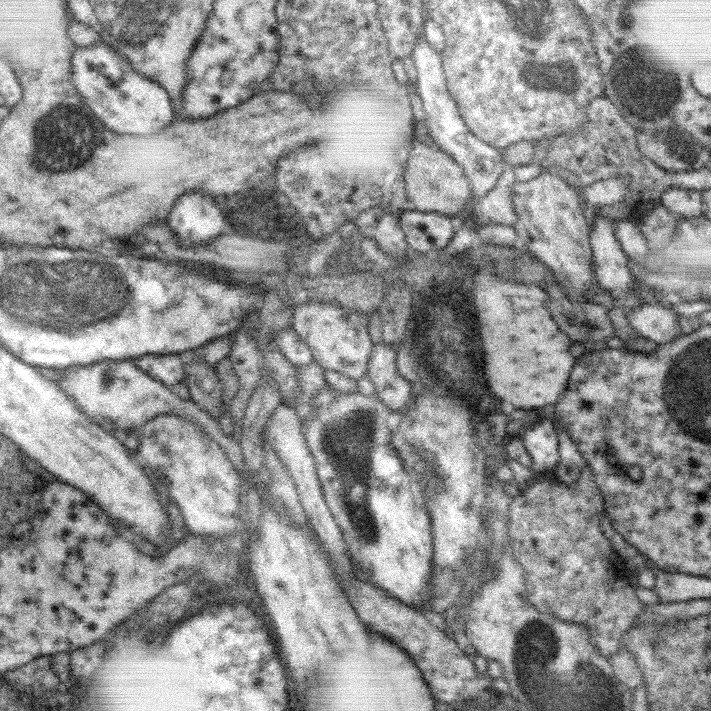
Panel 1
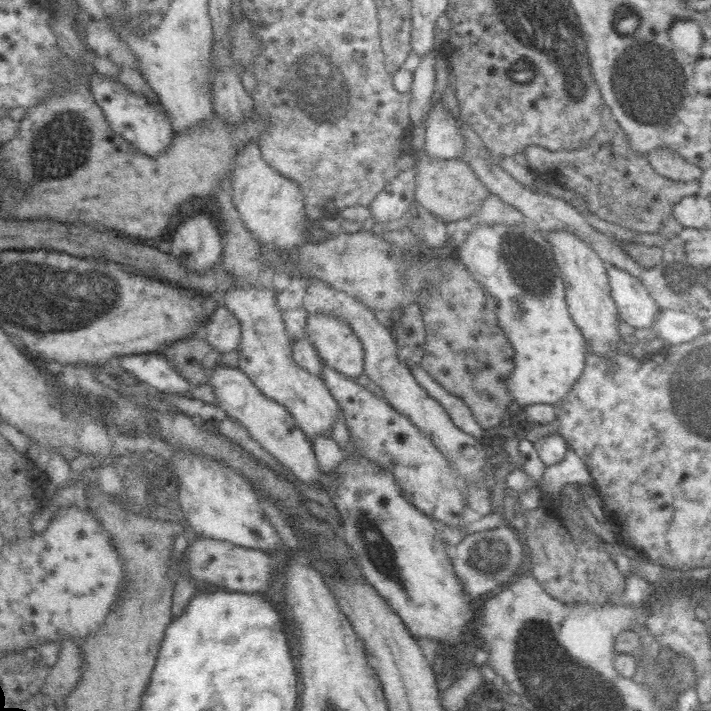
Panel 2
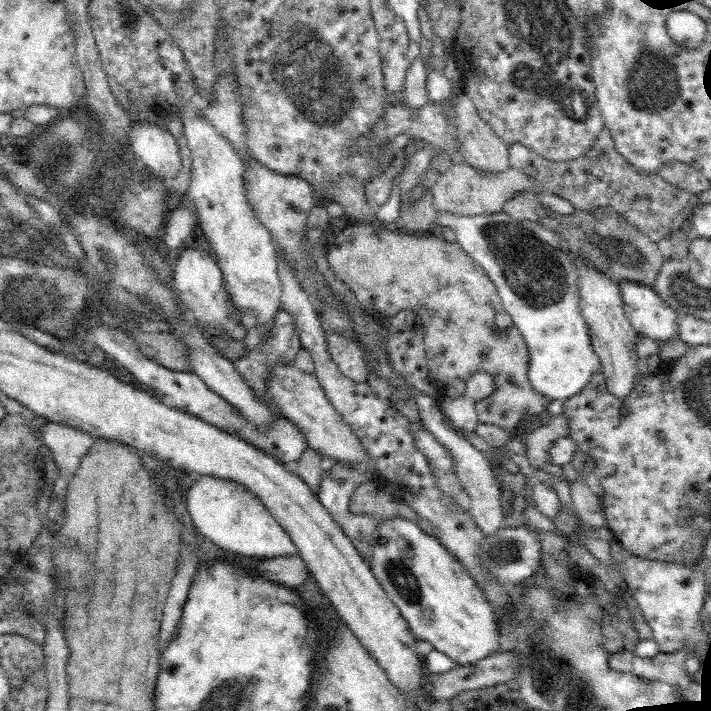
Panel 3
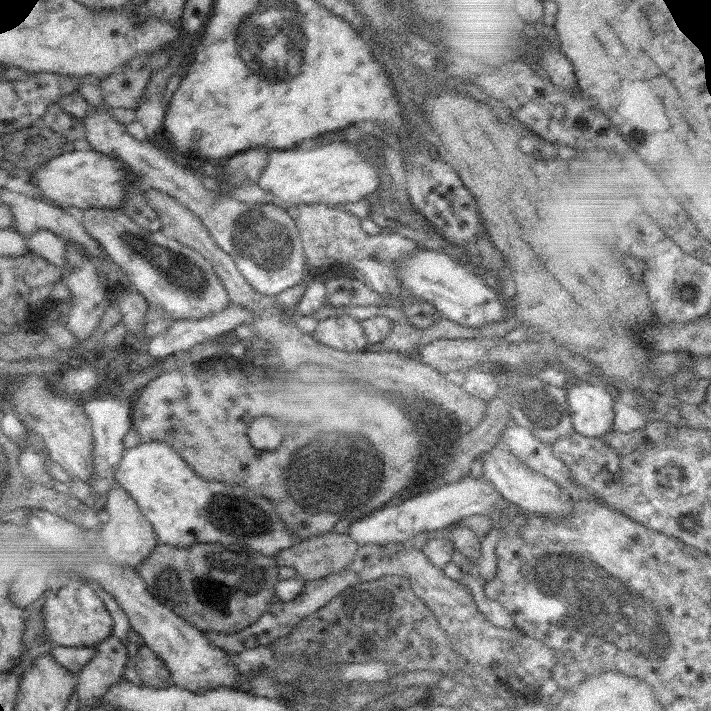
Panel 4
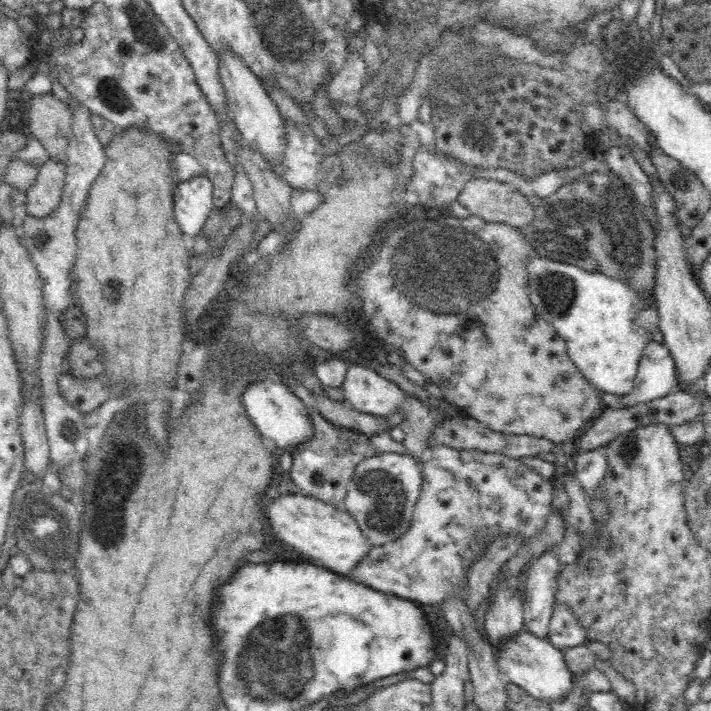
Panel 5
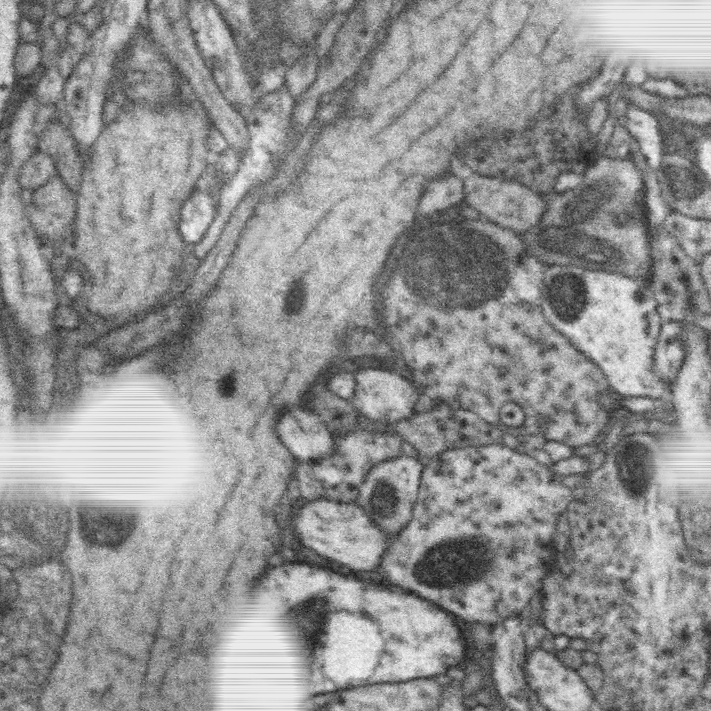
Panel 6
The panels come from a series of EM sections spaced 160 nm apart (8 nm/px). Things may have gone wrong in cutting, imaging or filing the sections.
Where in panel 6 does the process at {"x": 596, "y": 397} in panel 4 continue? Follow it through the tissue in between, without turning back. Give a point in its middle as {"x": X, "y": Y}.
{"x": 197, "y": 214}

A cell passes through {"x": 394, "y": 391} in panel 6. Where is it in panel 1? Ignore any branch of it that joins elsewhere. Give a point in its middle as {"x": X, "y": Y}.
{"x": 338, "y": 339}

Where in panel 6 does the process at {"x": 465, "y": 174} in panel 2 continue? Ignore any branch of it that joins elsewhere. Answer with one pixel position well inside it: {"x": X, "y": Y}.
{"x": 514, "y": 206}

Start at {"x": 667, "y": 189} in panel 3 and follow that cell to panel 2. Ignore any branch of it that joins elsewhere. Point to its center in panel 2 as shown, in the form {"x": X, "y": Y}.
{"x": 622, "y": 187}

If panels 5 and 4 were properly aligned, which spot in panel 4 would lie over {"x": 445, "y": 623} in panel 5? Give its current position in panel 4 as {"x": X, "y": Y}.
{"x": 140, "y": 173}

